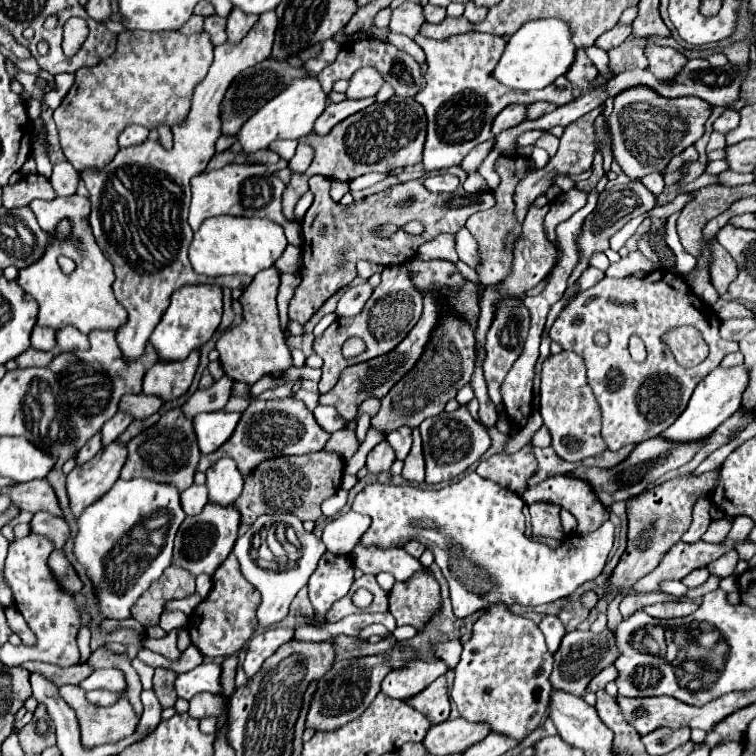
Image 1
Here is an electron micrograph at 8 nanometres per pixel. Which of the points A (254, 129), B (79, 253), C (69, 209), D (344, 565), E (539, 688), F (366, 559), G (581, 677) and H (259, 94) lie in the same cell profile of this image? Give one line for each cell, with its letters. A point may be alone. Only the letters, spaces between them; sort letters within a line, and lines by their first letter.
A
B C
D
E
F
G
H

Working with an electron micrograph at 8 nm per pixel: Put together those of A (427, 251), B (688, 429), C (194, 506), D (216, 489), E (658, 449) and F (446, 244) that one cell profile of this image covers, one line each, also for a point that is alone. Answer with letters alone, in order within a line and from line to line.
A F
B
C
D
E

